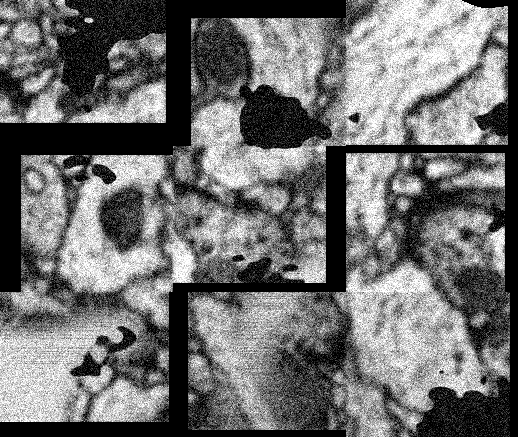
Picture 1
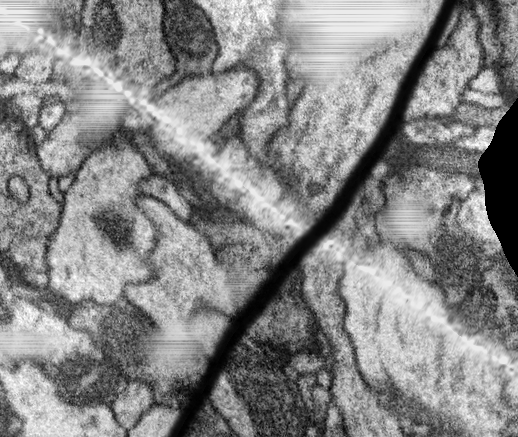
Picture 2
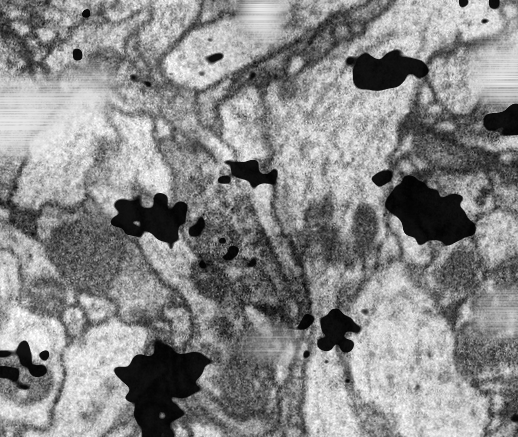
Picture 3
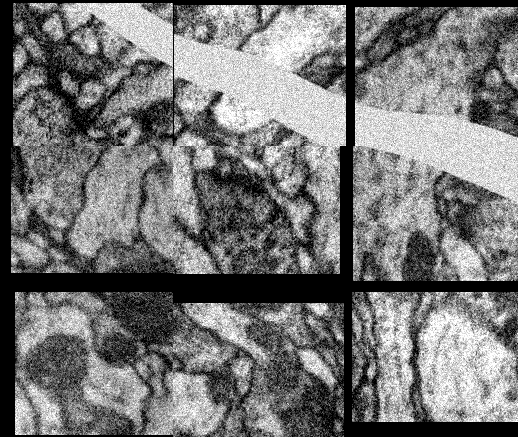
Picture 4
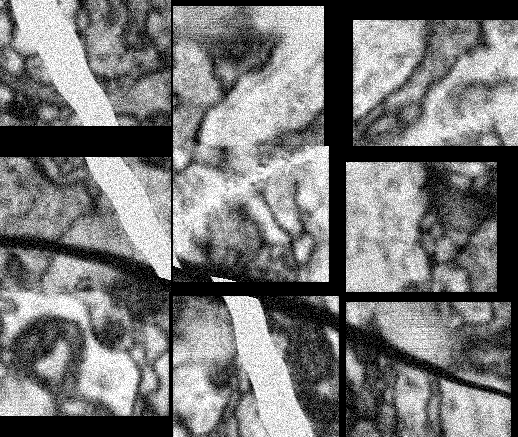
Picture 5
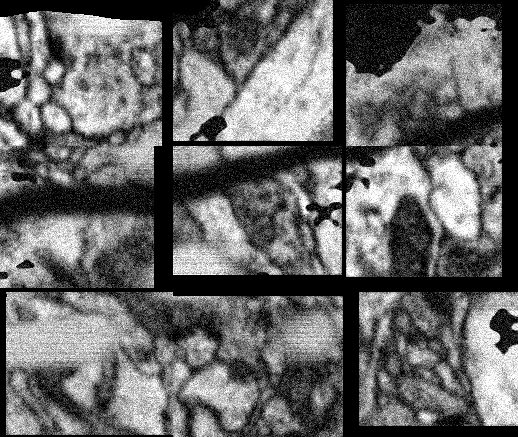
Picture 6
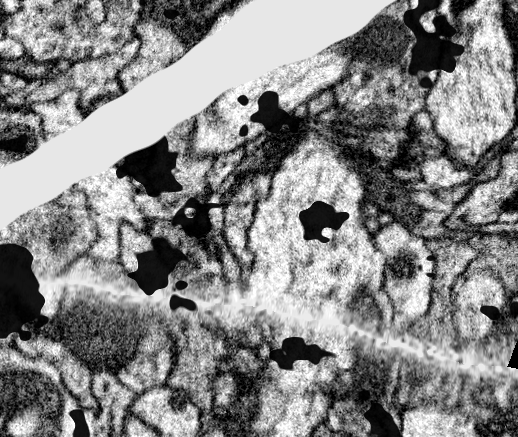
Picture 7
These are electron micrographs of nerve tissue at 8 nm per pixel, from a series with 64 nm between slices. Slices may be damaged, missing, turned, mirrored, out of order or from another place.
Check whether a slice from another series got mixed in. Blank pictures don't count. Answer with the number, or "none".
none

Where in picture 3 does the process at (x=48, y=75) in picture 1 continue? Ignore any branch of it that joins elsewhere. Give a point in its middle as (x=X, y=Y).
(x=46, y=35)

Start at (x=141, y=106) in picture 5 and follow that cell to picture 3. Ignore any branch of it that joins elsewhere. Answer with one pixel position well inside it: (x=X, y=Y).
(x=100, y=49)

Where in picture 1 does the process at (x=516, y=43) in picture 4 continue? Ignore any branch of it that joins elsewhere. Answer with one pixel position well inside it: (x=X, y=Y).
(x=460, y=120)

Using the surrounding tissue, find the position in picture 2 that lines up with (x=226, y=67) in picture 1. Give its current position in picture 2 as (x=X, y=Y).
(x=194, y=49)

